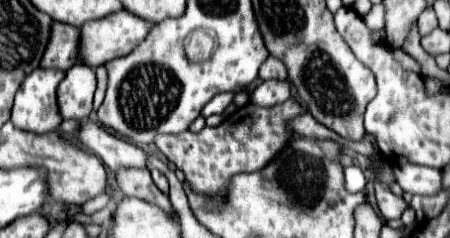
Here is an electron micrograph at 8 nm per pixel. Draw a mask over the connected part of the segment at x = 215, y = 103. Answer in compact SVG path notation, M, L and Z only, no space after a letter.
M220 93L220 95L214 95L202 109L202 117L210 117L214 113L224 113L224 109L232 103L234 99L234 93Z

